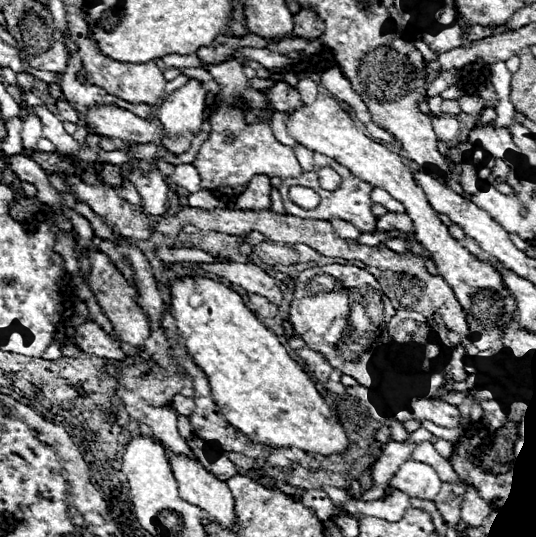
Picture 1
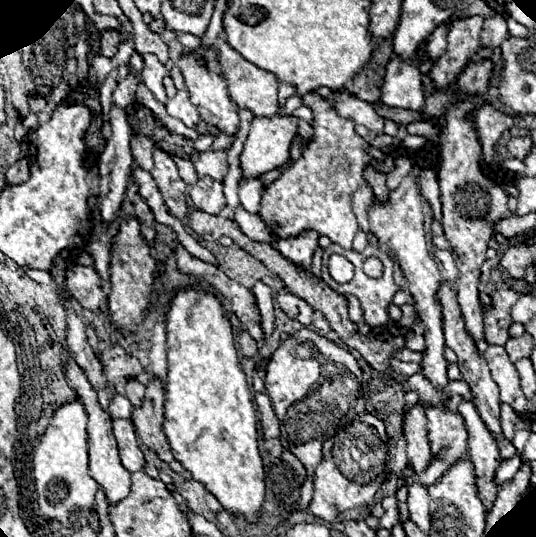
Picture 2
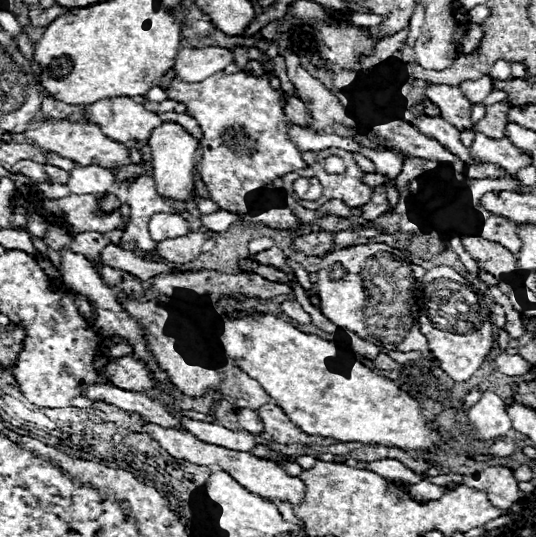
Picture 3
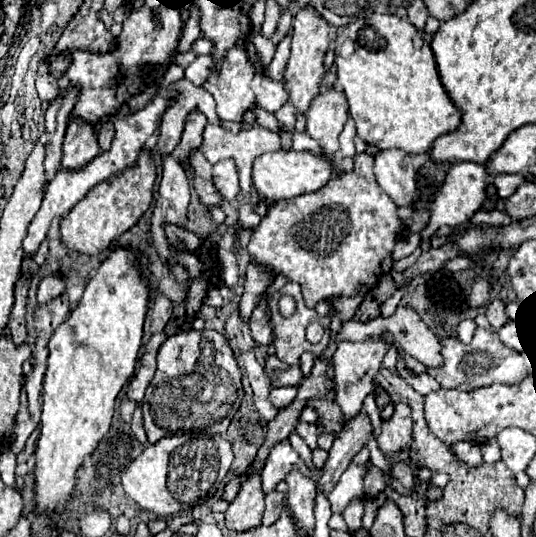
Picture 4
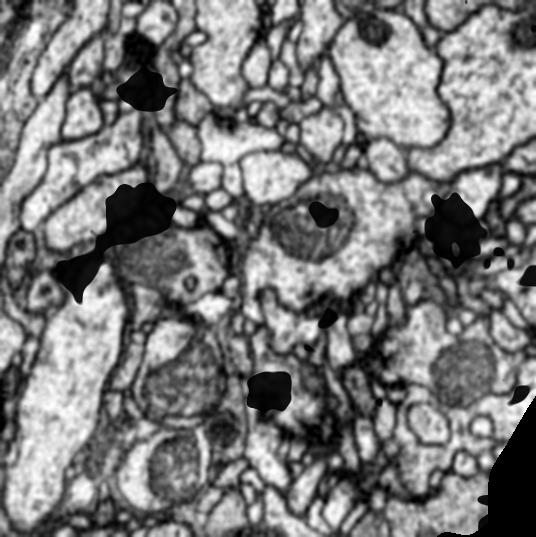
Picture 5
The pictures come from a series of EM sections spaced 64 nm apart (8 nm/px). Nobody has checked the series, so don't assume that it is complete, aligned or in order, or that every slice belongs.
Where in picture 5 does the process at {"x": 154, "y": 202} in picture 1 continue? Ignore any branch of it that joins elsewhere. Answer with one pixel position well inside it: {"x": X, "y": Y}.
{"x": 204, "y": 177}

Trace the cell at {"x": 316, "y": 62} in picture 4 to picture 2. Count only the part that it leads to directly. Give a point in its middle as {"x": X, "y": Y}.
{"x": 207, "y": 87}

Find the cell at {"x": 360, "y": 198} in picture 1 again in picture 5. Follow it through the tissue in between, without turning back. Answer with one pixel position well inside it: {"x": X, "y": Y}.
{"x": 289, "y": 329}

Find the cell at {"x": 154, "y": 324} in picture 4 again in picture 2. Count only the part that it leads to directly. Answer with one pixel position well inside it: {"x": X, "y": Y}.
{"x": 249, "y": 345}

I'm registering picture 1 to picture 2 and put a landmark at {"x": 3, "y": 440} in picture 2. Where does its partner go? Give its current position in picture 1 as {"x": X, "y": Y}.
{"x": 97, "y": 514}

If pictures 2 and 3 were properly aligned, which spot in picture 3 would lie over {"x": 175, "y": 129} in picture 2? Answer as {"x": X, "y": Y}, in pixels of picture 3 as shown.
{"x": 92, "y": 200}

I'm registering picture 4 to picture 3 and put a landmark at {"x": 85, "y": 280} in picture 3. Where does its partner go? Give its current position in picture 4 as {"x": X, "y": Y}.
{"x": 164, "y": 99}

